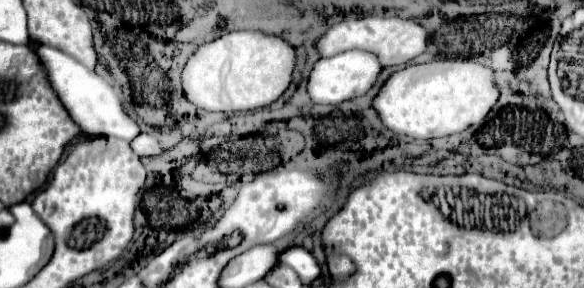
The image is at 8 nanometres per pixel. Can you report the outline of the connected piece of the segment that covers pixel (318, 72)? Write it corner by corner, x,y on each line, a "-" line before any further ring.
344,51
330,59
320,59
312,67
308,75
308,83
306,83
306,93
312,103
330,103
330,105
342,103
346,99
364,95
372,87
372,83
378,79
380,71
382,71
382,65
378,63
376,55
366,51

